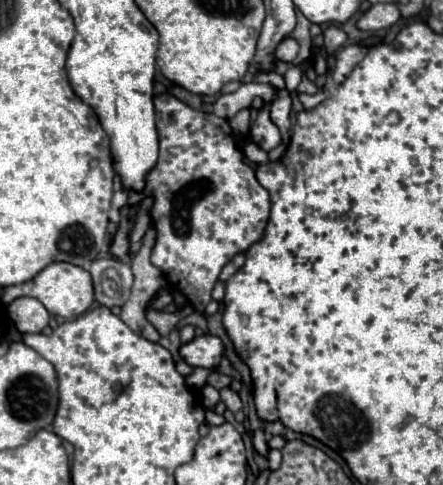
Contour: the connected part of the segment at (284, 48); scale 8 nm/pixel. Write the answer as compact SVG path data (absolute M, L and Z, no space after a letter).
M286 37L278 47L276 47L276 59L278 61L284 61L284 63L292 63L294 57L298 53L298 41L292 39L292 37Z

